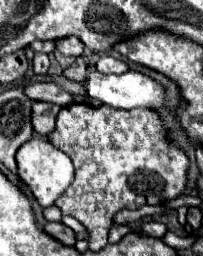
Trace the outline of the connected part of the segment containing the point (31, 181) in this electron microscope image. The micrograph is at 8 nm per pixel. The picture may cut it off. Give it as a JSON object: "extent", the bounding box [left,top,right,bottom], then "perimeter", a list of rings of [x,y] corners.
{"extent":[16,136,74,208],"perimeter":[[[34,136],[24,146],[20,146],[20,152],[16,152],[16,162],[18,162],[20,178],[32,188],[32,194],[36,196],[38,204],[44,208],[52,206],[54,200],[62,192],[66,192],[66,188],[74,180],[72,160],[60,148],[54,148],[54,144],[48,138],[42,138],[42,136]]]}

